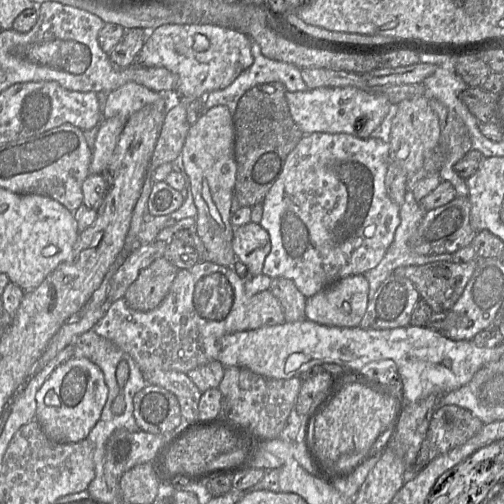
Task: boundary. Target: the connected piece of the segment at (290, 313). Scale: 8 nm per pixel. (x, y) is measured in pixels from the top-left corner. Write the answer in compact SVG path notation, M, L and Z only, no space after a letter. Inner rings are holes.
M283 277L273 278L270 291L280 302L286 322L298 322L306 319L307 298L298 290L292 280Z

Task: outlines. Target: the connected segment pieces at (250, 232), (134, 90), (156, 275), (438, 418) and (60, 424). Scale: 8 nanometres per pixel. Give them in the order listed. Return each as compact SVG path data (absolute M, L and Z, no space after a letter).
M253 222L234 228L233 250L252 276L263 274L265 259L271 251L269 234Z
M128 82L118 89L100 95L102 97L102 120L110 118L129 119L146 105L168 98L167 93L154 92L135 82Z
M164 257L156 259L141 271L129 286L123 299L136 311L148 312L157 308L167 296L179 269Z
M443 405L434 413L427 436L416 459L416 470L421 470L437 456L465 444L484 426L470 411L455 405Z
M72 357L58 365L36 394L36 421L55 443L76 443L88 437L101 418L108 387L100 368L85 357Z

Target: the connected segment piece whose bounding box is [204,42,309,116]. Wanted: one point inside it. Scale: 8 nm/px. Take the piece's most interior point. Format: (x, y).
(263, 70)

